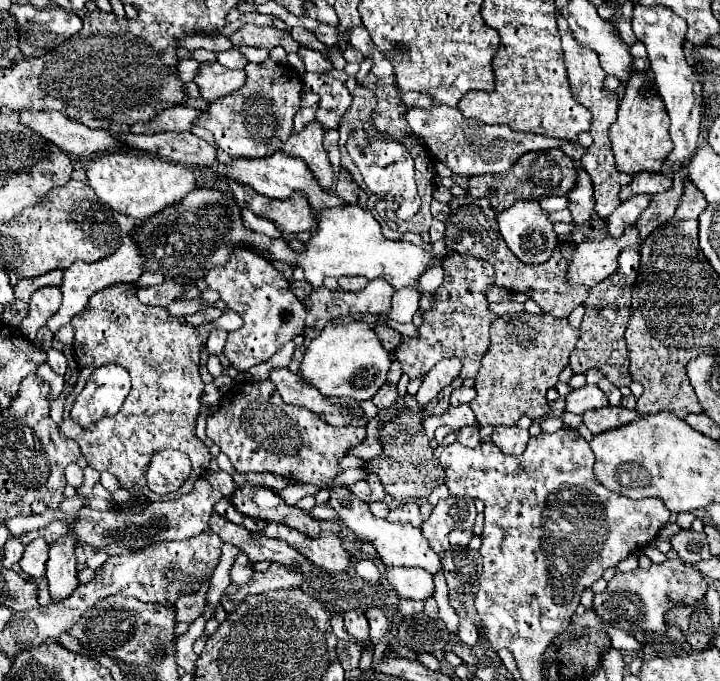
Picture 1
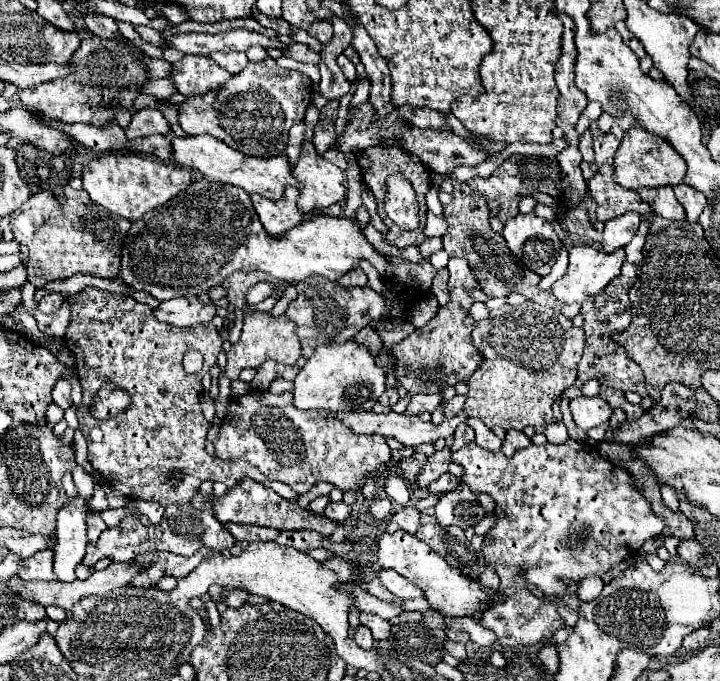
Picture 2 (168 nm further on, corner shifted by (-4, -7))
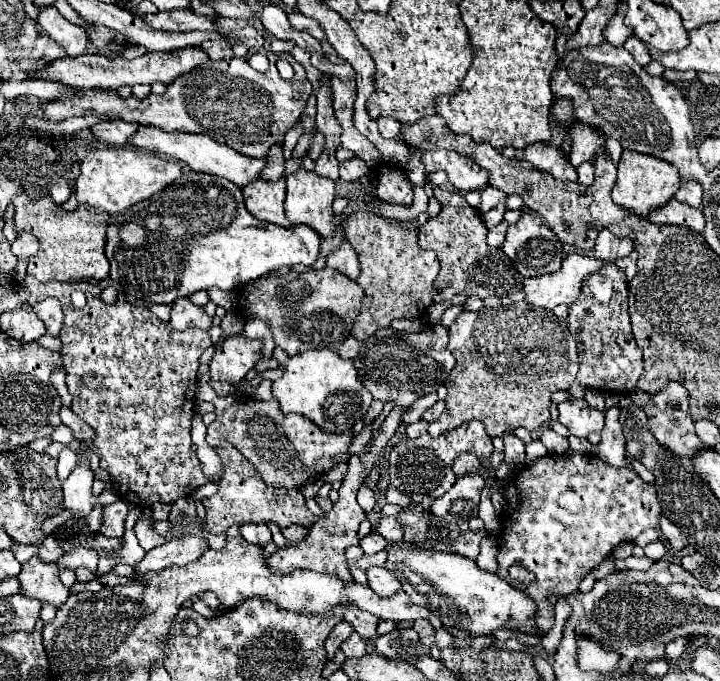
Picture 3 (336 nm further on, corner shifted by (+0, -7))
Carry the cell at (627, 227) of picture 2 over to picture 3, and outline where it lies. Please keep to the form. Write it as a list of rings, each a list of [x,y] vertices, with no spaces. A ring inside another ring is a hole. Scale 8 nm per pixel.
[[[603,229],[595,241],[593,257],[599,261],[615,261],[619,257],[627,257],[633,251],[631,241],[621,241],[609,233],[609,229]]]

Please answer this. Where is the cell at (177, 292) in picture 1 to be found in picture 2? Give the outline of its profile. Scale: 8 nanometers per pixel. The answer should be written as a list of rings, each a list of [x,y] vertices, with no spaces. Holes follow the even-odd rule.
[[[175,297],[169,301],[161,301],[159,307],[153,309],[153,313],[159,321],[177,327],[189,327],[199,323],[209,323],[215,315],[215,305],[213,303],[203,305],[197,297]]]

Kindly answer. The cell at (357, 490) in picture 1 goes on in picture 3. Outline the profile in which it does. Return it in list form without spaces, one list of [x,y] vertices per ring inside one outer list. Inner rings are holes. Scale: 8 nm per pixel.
[[[208,382],[197,385],[197,402],[213,403],[217,419],[207,427],[207,443],[217,447],[221,441],[229,441],[245,459],[253,463],[257,473],[269,485],[281,485],[285,489],[299,489],[309,479],[323,475],[331,469],[331,455],[347,461],[347,449],[353,435],[321,433],[311,421],[301,415],[285,415],[277,409],[277,401],[257,401],[247,393],[233,393],[219,397]]]

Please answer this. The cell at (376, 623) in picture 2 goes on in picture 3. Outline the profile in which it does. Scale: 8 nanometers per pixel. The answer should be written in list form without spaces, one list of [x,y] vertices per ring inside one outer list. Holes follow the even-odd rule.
[[[349,605],[345,609],[345,621],[349,621],[363,639],[375,639],[377,637],[375,627],[377,627],[379,619],[375,615],[371,615],[369,611],[361,611],[355,605]]]

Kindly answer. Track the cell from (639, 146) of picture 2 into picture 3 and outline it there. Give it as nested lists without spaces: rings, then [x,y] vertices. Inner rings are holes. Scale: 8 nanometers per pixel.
[[[623,151],[621,161],[619,161],[619,177],[617,177],[617,185],[613,189],[613,201],[623,207],[625,211],[631,211],[643,219],[649,219],[647,215],[663,205],[667,205],[675,191],[679,189],[679,173],[677,167],[661,161],[657,157],[649,157],[649,155],[641,155],[641,153],[633,153],[633,151]]]

